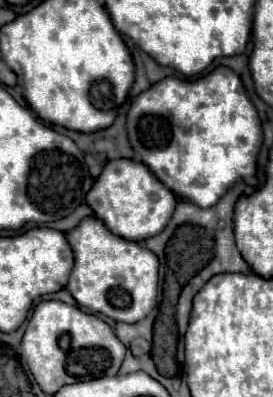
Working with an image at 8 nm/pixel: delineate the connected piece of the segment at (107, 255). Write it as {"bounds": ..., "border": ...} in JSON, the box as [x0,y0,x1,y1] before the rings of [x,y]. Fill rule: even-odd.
{"bounds":[67,216,159,324],"border":[[[95,216],[81,220],[79,226],[69,230],[67,242],[75,254],[75,266],[69,276],[67,290],[79,306],[127,324],[143,320],[155,308],[159,262],[157,256],[153,256],[153,252],[149,252],[143,244],[113,236]]]}

